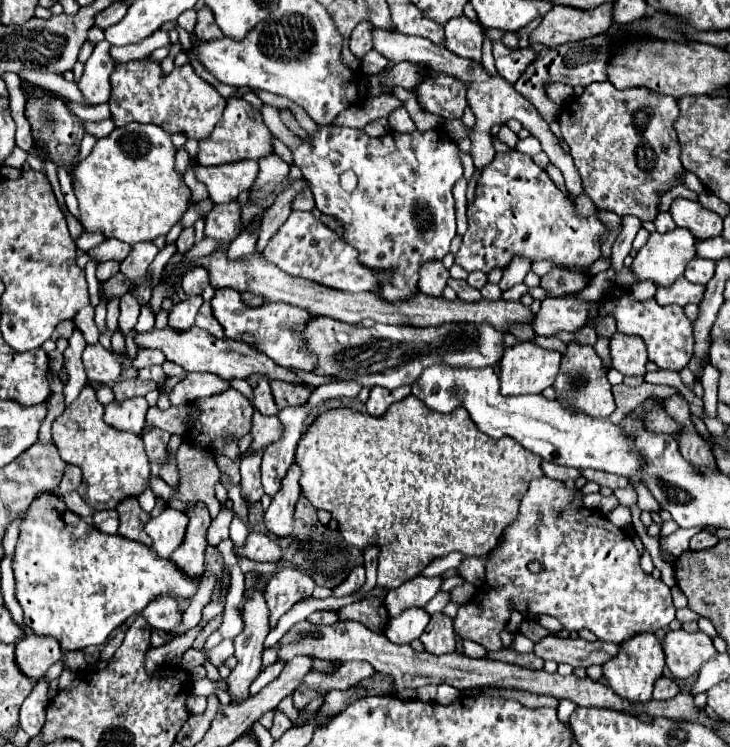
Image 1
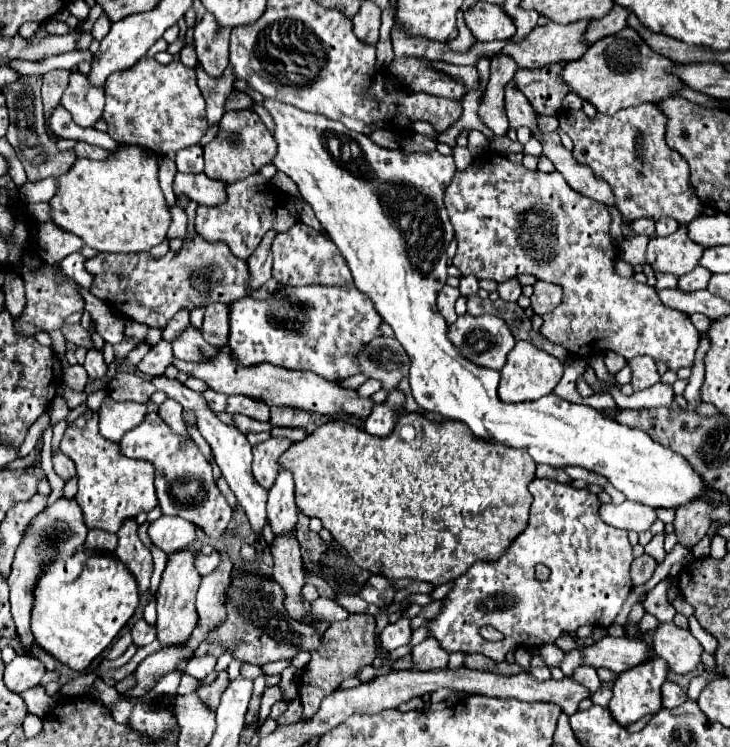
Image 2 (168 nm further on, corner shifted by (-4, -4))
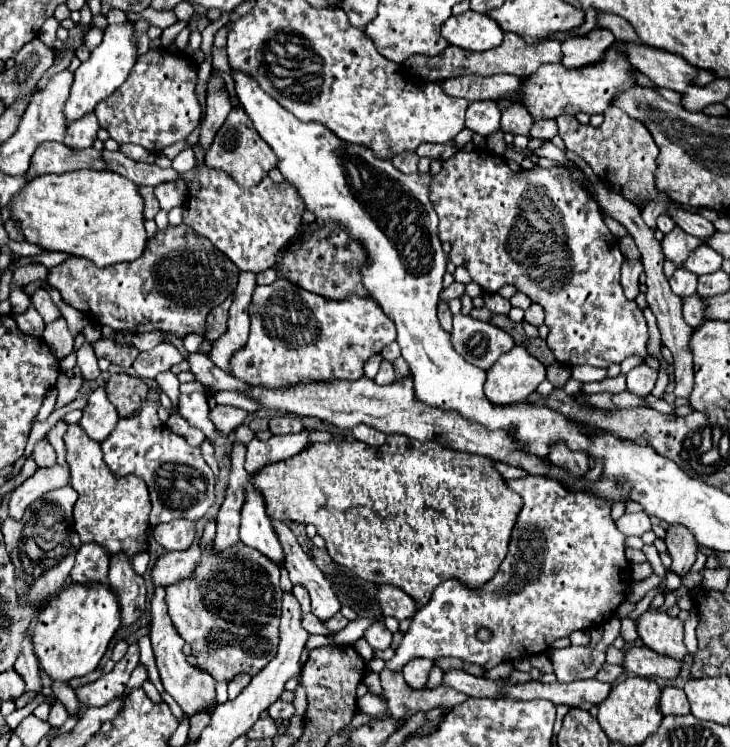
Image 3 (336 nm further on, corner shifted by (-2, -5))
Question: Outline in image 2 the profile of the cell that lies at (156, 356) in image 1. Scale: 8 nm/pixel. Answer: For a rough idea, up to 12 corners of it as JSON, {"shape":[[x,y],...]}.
{"shape":[[161,340],[137,368],[155,378],[173,362],[171,344]]}

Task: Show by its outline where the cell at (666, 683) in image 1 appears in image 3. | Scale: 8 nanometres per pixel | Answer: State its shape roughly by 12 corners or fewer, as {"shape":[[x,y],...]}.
{"shape":[[663,687],[663,715],[687,715],[687,695],[677,687]]}

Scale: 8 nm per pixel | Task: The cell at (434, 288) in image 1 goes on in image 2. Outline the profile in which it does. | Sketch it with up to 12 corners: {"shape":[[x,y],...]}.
{"shape":[[443,286],[437,296],[437,308],[447,324],[457,320],[453,308],[459,290]]}

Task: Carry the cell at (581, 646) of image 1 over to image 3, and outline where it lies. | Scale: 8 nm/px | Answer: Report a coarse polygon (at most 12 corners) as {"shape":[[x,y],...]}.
{"shape":[[649,647],[625,649],[623,669],[641,677],[675,679],[681,661]]}

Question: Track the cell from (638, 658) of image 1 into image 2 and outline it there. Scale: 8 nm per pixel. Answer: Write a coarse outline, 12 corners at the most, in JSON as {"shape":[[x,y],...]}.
{"shape":[[667,662],[619,674],[609,714],[629,726],[661,710]]}

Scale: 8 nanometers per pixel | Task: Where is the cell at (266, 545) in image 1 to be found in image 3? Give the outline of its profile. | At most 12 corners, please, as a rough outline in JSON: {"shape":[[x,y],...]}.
{"shape":[[197,545],[163,553],[153,567],[155,587],[191,577],[201,559]]}

